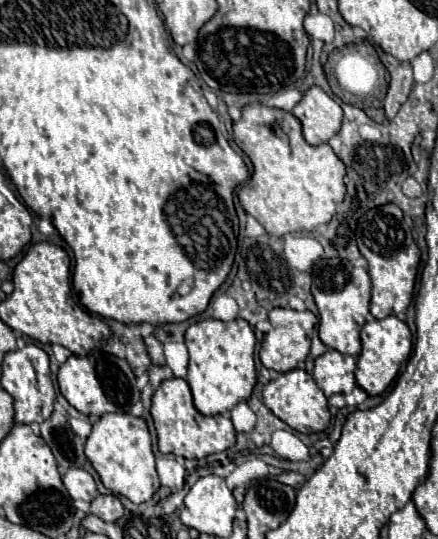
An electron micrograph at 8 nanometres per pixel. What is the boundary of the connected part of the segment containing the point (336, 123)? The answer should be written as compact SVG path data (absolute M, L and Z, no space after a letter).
M312 86L292 114L302 122L308 144L318 146L338 134L342 124L342 108L320 86Z

